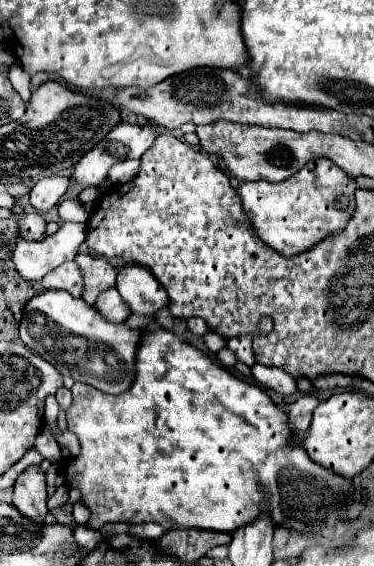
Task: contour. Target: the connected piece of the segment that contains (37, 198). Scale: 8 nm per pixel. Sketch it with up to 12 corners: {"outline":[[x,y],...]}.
{"outline":[[45,177],[31,189],[31,205],[45,213],[67,193],[69,177]]}

